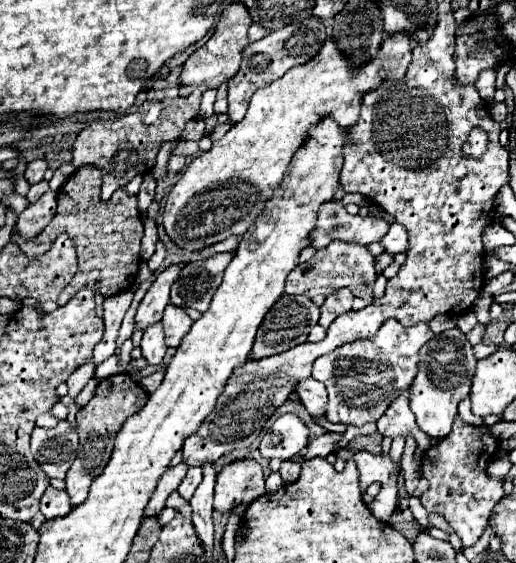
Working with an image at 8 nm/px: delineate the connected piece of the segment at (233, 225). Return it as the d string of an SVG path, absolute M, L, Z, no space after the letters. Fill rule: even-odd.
M406 33L390 35L384 39L380 53L376 59L370 59L358 69L352 69L352 63L346 55L342 55L332 41L326 41L322 51L306 65L292 67L282 79L262 87L250 99L250 107L246 117L240 123L234 123L232 129L220 139L214 141L210 151L198 153L196 159L186 167L184 175L172 187L166 207L164 207L164 229L168 237L184 251L200 251L214 243L228 239L230 235L242 235L254 219L264 209L264 203L272 197L274 189L280 185L294 153L302 147L306 133L310 127L320 123L326 115L330 115L342 129L352 127L360 115L360 103L368 91L378 89L384 81L398 81L404 77L408 63L412 59L412 39Z

